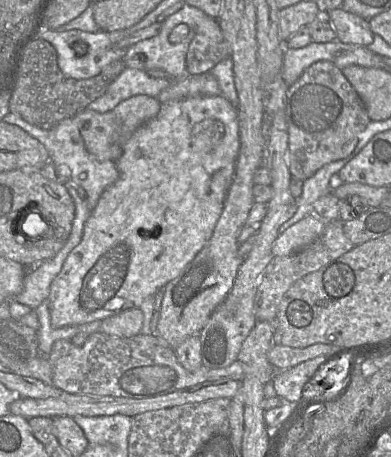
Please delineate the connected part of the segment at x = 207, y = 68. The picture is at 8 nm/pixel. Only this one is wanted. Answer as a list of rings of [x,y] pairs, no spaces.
[[[201,19],[186,53],[188,73],[195,76],[211,72],[226,58],[231,58],[231,46],[221,31],[218,19]]]

